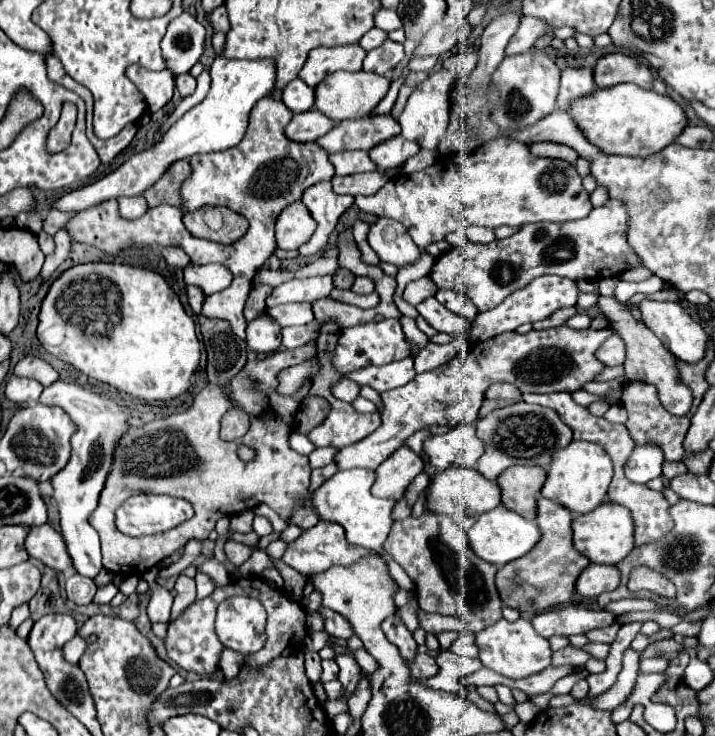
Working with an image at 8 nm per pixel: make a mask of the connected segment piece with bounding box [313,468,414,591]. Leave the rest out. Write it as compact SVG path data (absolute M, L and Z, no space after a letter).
M353 468L353 470L339 470L333 474L329 480L325 480L315 492L313 492L313 508L321 520L329 520L335 524L341 524L345 530L345 540L353 546L363 546L369 550L383 555L389 566L389 572L397 584L410 591L413 587L413 581L407 576L405 571L397 564L385 550L383 542L385 536L389 534L389 528L393 524L391 520L391 510L395 506L393 500L387 498L375 498L371 494L371 486L375 482L375 472L363 470L363 468Z

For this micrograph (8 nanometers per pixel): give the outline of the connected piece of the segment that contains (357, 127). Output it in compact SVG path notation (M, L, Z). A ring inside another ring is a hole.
M377 114L339 122L325 136L317 138L317 144L321 144L329 154L337 154L341 150L371 150L399 132L401 126L393 116Z

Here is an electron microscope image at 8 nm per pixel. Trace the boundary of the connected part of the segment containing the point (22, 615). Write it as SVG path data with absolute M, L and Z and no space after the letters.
M21 604L21 606L17 606L17 608L13 610L13 616L11 616L11 620L9 620L9 628L17 630L17 626L19 626L21 622L25 622L27 618L29 618L29 606L27 606L27 604Z

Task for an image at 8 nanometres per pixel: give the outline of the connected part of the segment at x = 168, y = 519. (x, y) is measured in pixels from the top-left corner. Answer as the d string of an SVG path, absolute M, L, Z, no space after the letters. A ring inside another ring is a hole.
M137 494L117 508L115 526L127 536L149 536L167 532L193 516L193 506L181 498Z

